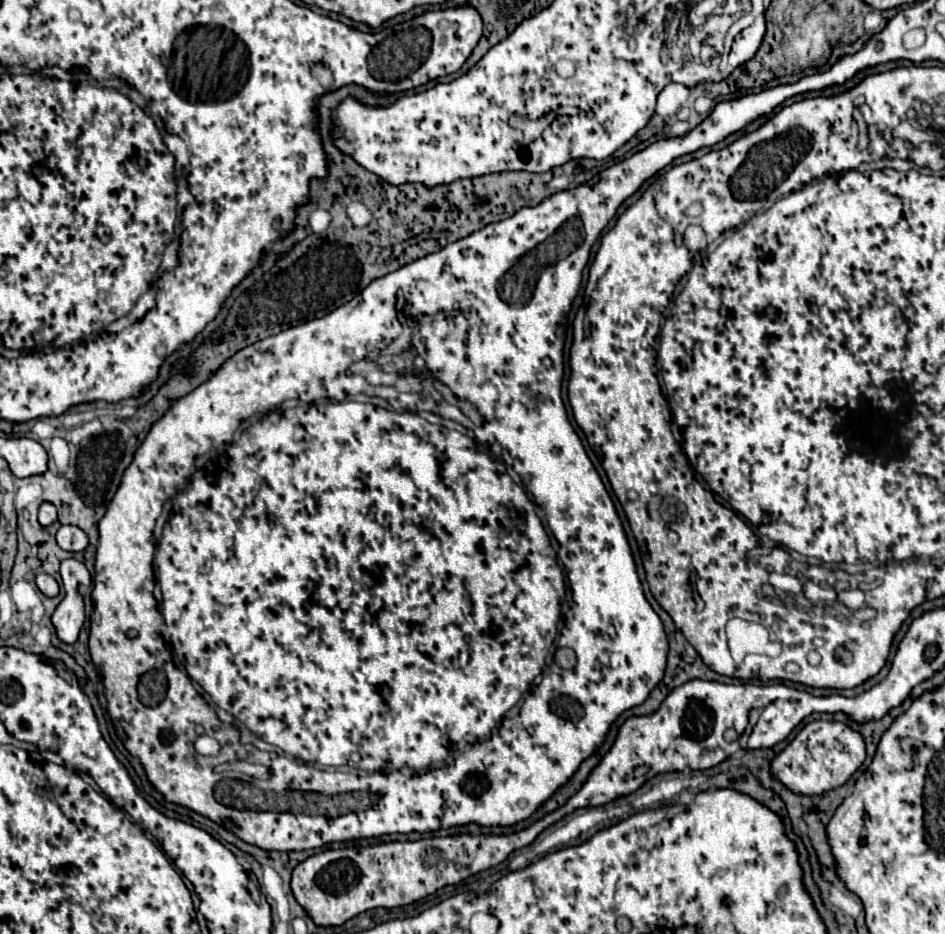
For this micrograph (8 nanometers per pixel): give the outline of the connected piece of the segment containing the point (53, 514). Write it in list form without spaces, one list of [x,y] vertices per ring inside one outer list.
[[[41,503],[41,507],[39,507],[39,523],[47,527],[47,525],[51,525],[55,519],[57,519],[57,509],[55,509],[55,505],[51,505],[51,503]]]

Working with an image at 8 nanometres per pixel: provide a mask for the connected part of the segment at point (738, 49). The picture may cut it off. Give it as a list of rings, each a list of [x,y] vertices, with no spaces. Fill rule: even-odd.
[[[759,21],[759,25],[755,23],[753,27],[747,27],[747,31],[743,31],[735,43],[733,49],[729,53],[729,63],[727,63],[727,71],[735,69],[737,65],[741,65],[743,61],[751,59],[757,51],[757,47],[761,45],[761,39],[765,35],[765,21]]]

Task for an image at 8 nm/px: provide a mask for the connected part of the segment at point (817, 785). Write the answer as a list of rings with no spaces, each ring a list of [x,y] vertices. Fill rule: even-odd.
[[[839,721],[807,723],[797,737],[771,761],[771,775],[797,795],[821,795],[831,787],[841,787],[865,761],[865,741],[861,733]]]

